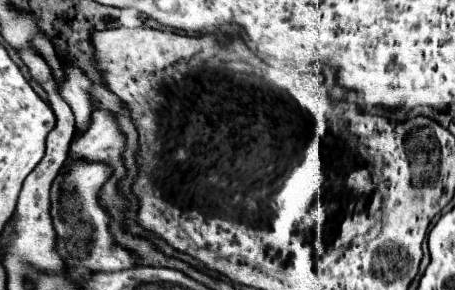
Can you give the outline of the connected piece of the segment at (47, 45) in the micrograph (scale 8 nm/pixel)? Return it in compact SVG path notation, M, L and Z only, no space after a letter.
M35 35L32 43L34 43L34 47L38 49L38 52L42 55L51 68L56 79L62 79L63 73L60 61L58 61L53 45L48 38L44 35Z

